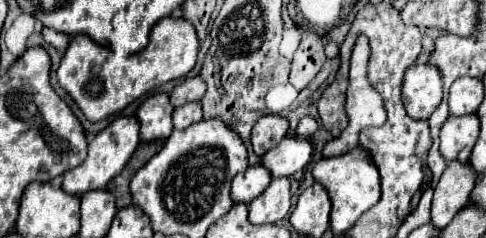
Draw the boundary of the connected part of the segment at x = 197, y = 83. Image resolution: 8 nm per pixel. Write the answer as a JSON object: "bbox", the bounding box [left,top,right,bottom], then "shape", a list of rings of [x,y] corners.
{"bbox":[170,77,206,107],"shape":[[[194,77],[194,79],[186,79],[182,81],[180,85],[174,87],[174,91],[170,93],[170,99],[172,99],[172,105],[174,107],[180,107],[188,101],[200,101],[206,93],[206,85],[200,77]]]}

